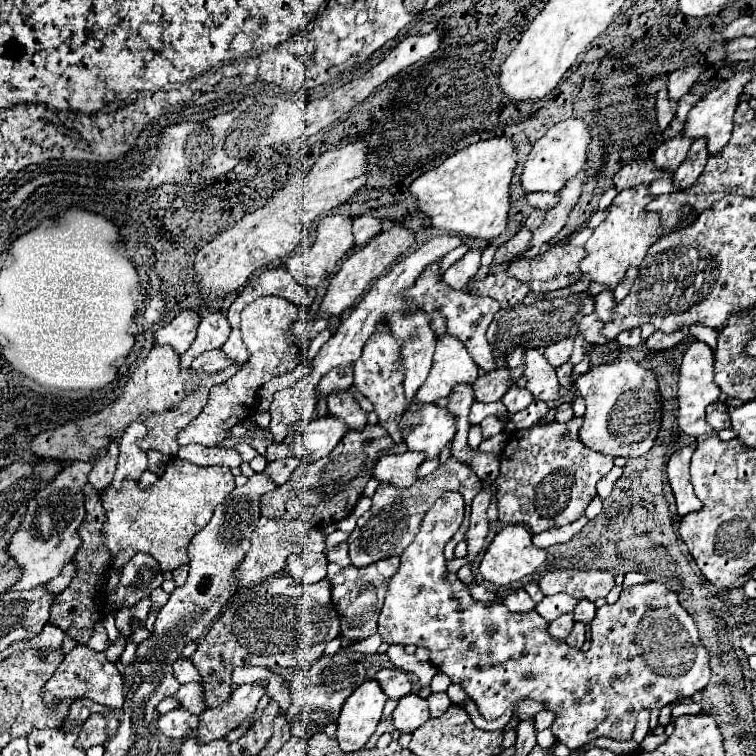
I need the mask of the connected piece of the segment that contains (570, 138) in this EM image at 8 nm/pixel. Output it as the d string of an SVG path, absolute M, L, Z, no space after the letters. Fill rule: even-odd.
M567 119L557 125L553 125L531 149L523 173L521 173L521 187L525 193L531 191L547 191L547 193L559 193L561 187L573 179L583 163L585 163L585 151L589 145L589 127L581 119Z

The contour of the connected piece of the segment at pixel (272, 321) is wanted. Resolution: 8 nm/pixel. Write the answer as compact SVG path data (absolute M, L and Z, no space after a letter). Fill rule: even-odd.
M261 297L241 311L241 337L249 349L249 359L231 379L211 387L209 401L199 413L199 417L179 433L179 445L197 443L205 447L215 447L229 437L233 425L249 419L255 413L253 405L259 387L271 381L273 377L289 373L297 365L301 349L307 347L307 343L301 345L289 343L289 331L293 327L293 321L299 317L301 317L299 307L281 297Z

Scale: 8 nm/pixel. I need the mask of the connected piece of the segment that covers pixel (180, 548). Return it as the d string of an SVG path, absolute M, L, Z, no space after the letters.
M171 459L157 483L141 489L137 481L125 479L121 489L105 487L99 497L107 513L103 539L111 553L111 569L119 571L135 553L149 553L157 559L163 571L173 571L185 565L187 545L191 537L211 521L215 507L235 489L229 467L199 467L189 461Z

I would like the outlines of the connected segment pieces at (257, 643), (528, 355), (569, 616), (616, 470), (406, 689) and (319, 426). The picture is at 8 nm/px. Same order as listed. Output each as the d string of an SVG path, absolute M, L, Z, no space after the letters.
M279 575L271 577L263 583L249 585L249 589L241 589L237 597L227 605L221 617L211 625L205 639L197 641L197 649L193 653L193 665L197 667L203 687L203 703L205 709L213 709L223 705L231 697L231 673L237 667L267 667L275 669L277 665L285 667L309 667L325 649L329 641L339 635L339 617L331 603L329 583L323 579L313 585L297 585L291 577Z
M527 349L523 353L523 377L527 379L527 389L535 399L559 399L559 381L555 375L555 367L549 365L541 349Z
M563 613L563 615L559 615L557 619L549 621L547 633L549 633L553 639L565 639L565 637L571 633L573 623L575 623L573 613Z
M613 467L605 477L601 477L599 479L599 483L597 483L597 493L601 495L601 499L605 499L609 493L611 493L611 489L613 489L613 483L617 481L617 477L621 475L621 467Z
M395 667L393 669L381 669L375 675L375 679L379 681L379 685L385 691L385 695L389 699L395 699L395 701L401 699L401 697L405 697L405 695L409 695L411 687L413 687L411 677L405 671L395 669Z
M333 417L313 419L291 441L293 457L301 459L303 463L313 463L313 461L329 455L345 433L347 433L347 427Z

